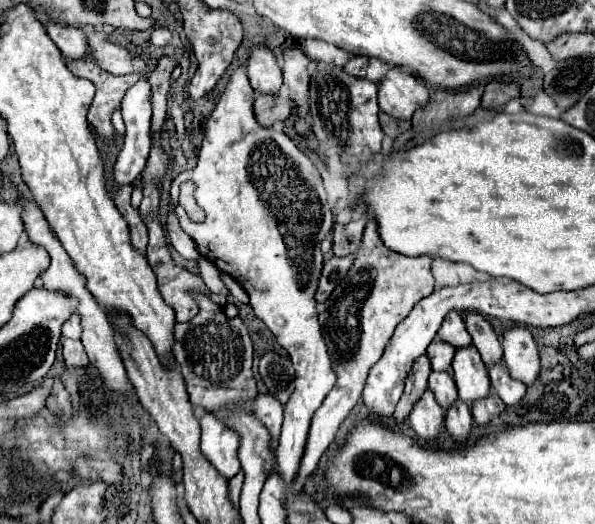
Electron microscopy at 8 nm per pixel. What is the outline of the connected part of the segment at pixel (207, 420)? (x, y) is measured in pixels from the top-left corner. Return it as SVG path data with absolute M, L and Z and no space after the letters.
M205 412L201 418L201 452L225 476L233 478L239 466L239 434L229 428L217 414Z

